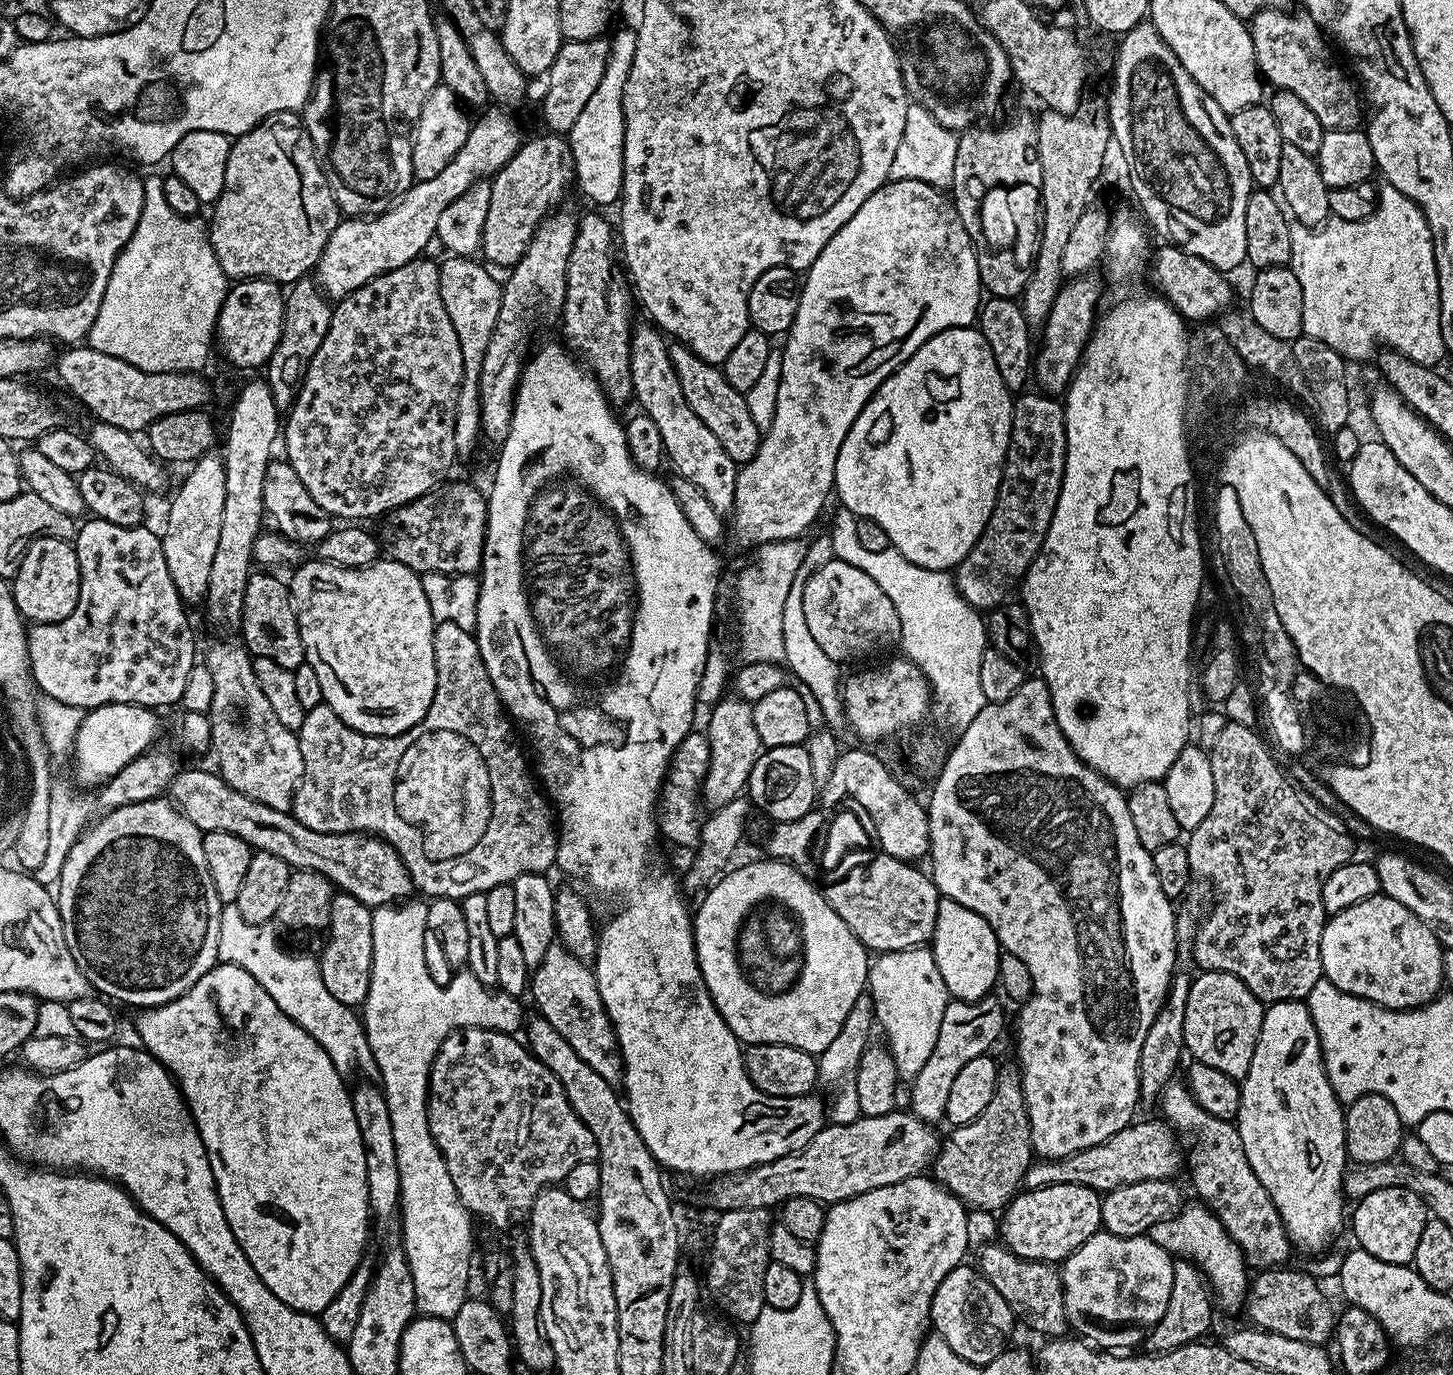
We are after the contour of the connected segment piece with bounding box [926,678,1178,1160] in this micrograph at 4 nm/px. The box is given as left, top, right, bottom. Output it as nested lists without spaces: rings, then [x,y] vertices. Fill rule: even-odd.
[[[1043,678],[1024,679],[1022,686],[1018,686],[1018,690],[1014,690],[1014,694],[1010,694],[1010,698],[1006,698],[1006,702],[998,702],[997,704],[985,703],[983,710],[969,724],[963,725],[961,732],[964,733],[961,734],[960,741],[953,746],[952,753],[949,756],[945,755],[943,757],[942,763],[935,773],[935,775],[937,774],[936,785],[932,788],[932,797],[926,800],[926,811],[928,814],[928,856],[930,857],[930,861],[932,860],[930,875],[936,883],[936,889],[940,891],[943,899],[962,902],[962,906],[966,906],[966,910],[974,910],[974,914],[982,914],[982,918],[986,918],[986,922],[990,922],[990,926],[998,938],[1001,949],[1010,954],[1015,954],[1017,958],[1022,958],[1022,962],[1026,962],[1027,968],[1030,969],[1032,996],[1019,1005],[1020,1013],[1016,1016],[1016,1057],[1014,1057],[1014,1060],[1020,1069],[1022,1094],[1026,1098],[1026,1114],[1030,1118],[1033,1153],[1037,1157],[1045,1160],[1066,1158],[1078,1150],[1086,1150],[1090,1146],[1098,1146],[1098,1142],[1106,1142],[1106,1138],[1114,1138],[1114,1134],[1118,1134],[1118,1130],[1122,1130],[1133,1123],[1135,1116],[1132,1115],[1136,1112],[1136,1104],[1139,1105],[1141,1103],[1140,1055],[1142,1054],[1142,1042],[1146,1039],[1146,1030],[1150,1030],[1150,1022],[1154,1022],[1154,1014],[1158,1014],[1158,1010],[1163,1006],[1165,998],[1168,997],[1168,988],[1172,984],[1174,973],[1177,971],[1176,947],[1178,947],[1178,941],[1176,939],[1176,918],[1178,912],[1177,909],[1172,909],[1175,908],[1173,901],[1168,900],[1166,894],[1162,894],[1162,886],[1158,886],[1158,874],[1154,874],[1154,862],[1152,861],[1151,852],[1146,850],[1146,846],[1142,846],[1142,842],[1138,842],[1138,833],[1135,832],[1134,821],[1130,818],[1130,806],[1128,805],[1127,795],[1121,789],[1117,788],[1115,784],[1111,784],[1102,774],[1095,772],[1089,764],[1083,764],[1078,758],[1076,751],[1070,746],[1070,742],[1066,742],[1066,738],[1054,718],[1052,695]]]

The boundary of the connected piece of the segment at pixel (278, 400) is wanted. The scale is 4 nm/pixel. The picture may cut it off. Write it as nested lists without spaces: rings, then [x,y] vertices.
[[[315,279],[297,280],[287,289],[282,334],[278,338],[278,346],[274,346],[274,354],[266,365],[266,379],[277,408],[287,410],[296,401],[296,395],[304,385],[304,375],[310,366],[310,358],[318,354],[318,346],[322,346],[322,338],[326,338],[326,330],[330,330],[332,310],[333,305],[321,292],[320,285]]]

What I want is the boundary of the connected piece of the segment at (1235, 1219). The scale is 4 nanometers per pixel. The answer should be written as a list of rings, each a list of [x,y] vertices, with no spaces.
[[[1184,1082],[1167,1084],[1160,1095],[1158,1107],[1159,1115],[1172,1125],[1186,1153],[1186,1168],[1192,1171],[1192,1184],[1201,1196],[1197,1197],[1216,1213],[1231,1232],[1245,1261],[1256,1270],[1272,1270],[1287,1265],[1288,1255],[1294,1252],[1293,1245],[1270,1194],[1266,1194],[1266,1186],[1258,1182],[1258,1174],[1254,1174],[1246,1158],[1235,1123],[1214,1118],[1214,1114],[1202,1110]]]

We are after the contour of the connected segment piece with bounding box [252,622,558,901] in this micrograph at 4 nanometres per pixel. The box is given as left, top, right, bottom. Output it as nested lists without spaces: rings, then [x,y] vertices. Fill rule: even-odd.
[[[442,622],[436,625],[434,630],[434,658],[436,659],[436,693],[430,702],[430,710],[408,732],[397,736],[374,736],[364,735],[352,727],[346,726],[342,718],[326,703],[319,704],[314,708],[306,709],[298,702],[298,689],[294,687],[294,672],[278,666],[270,658],[261,656],[253,659],[254,678],[258,678],[258,686],[262,686],[262,694],[270,701],[274,714],[278,714],[278,722],[286,726],[292,732],[297,733],[299,738],[299,750],[302,751],[303,777],[300,785],[296,788],[296,796],[292,799],[291,813],[302,822],[302,826],[310,826],[310,830],[319,832],[362,832],[375,834],[391,844],[392,848],[402,858],[406,870],[412,879],[412,887],[417,893],[425,892],[428,898],[445,896],[451,900],[463,900],[464,897],[475,892],[488,892],[499,884],[511,884],[522,874],[527,872],[547,873],[556,862],[556,842],[558,839],[558,828],[550,815],[550,804],[545,793],[538,787],[530,764],[524,761],[524,752],[516,741],[517,729],[510,719],[507,711],[502,710],[500,695],[494,690],[490,682],[490,674],[482,662],[482,654],[478,650],[478,642],[475,635],[462,626],[454,626],[454,622]]]

